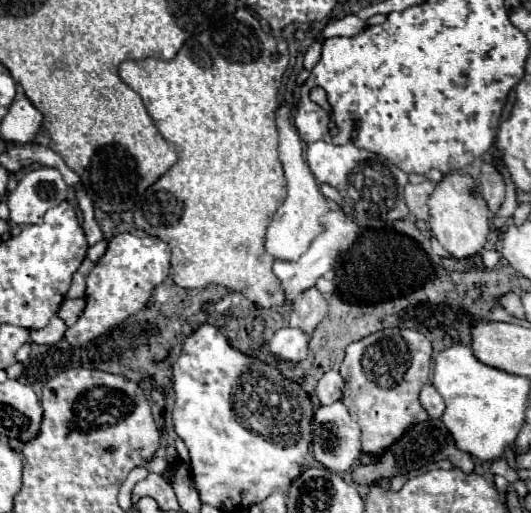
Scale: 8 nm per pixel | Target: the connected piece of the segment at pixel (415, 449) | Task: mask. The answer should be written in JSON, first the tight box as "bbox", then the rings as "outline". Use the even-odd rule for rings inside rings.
{"bbox":[351,419,473,485],"outline":[[[427,419],[423,423],[413,425],[411,429],[405,431],[405,435],[401,439],[397,439],[391,447],[387,447],[379,457],[375,457],[371,463],[359,465],[353,469],[351,479],[357,485],[371,485],[371,483],[379,483],[379,481],[387,481],[393,479],[395,475],[409,475],[417,469],[421,469],[427,463],[435,463],[435,461],[443,461],[449,459],[455,467],[459,467],[465,473],[473,471],[473,459],[469,453],[463,453],[455,447],[455,441],[449,437],[445,425],[441,423],[441,419]]]}

